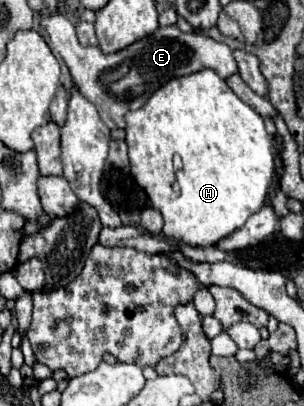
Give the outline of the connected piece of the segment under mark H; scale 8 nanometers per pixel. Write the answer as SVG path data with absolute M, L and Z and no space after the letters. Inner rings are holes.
M208 68L168 80L140 110L128 112L126 144L132 176L148 194L152 206L164 216L164 236L190 246L214 246L220 238L244 226L248 216L264 206L268 186L274 178L272 136L264 128L262 116ZM176 156L182 158L180 168L174 168Z

